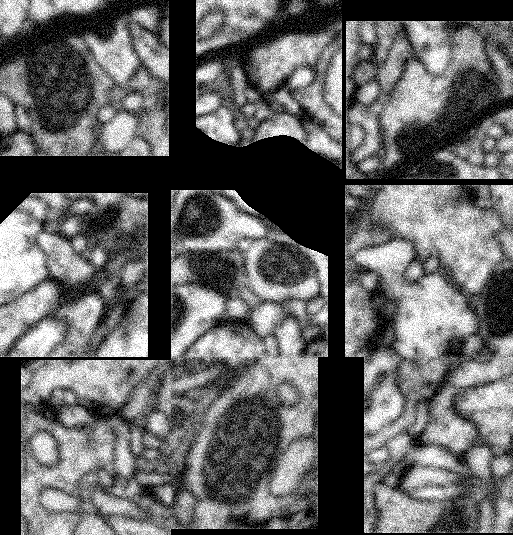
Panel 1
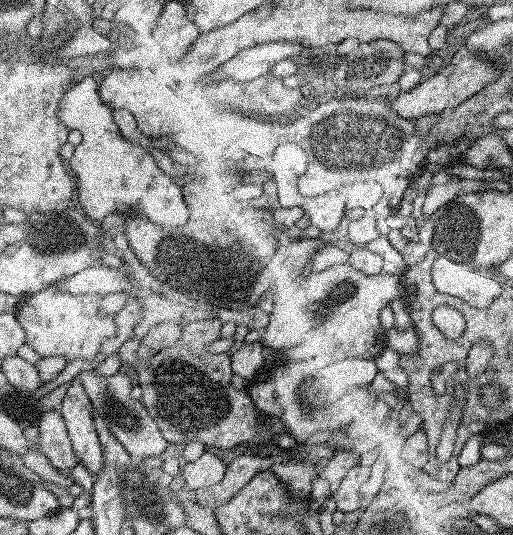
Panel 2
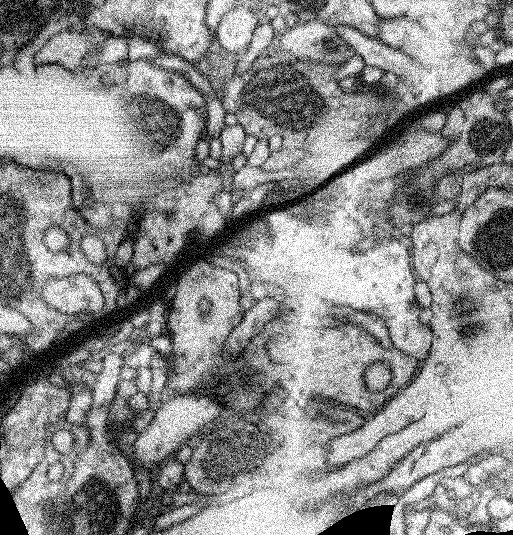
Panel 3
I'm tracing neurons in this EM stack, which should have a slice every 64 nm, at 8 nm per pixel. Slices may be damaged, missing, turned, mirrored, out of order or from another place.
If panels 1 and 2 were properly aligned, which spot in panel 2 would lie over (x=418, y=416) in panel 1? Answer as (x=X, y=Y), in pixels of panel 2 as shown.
(x=301, y=447)

